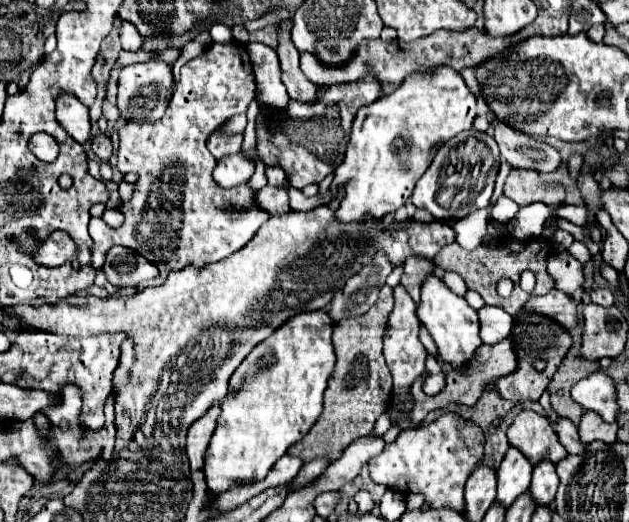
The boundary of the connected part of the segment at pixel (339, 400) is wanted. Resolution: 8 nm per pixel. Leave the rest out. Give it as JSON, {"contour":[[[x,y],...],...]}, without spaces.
{"contour":[[[384,285],[380,289],[378,301],[368,313],[334,323],[332,343],[338,361],[334,373],[328,379],[328,389],[324,391],[324,411],[314,427],[288,449],[290,455],[302,459],[304,463],[312,459],[334,461],[344,453],[352,439],[368,435],[374,429],[374,423],[384,413],[386,401],[390,401],[392,393],[392,373],[382,355],[382,335],[392,307],[392,287]]]}

